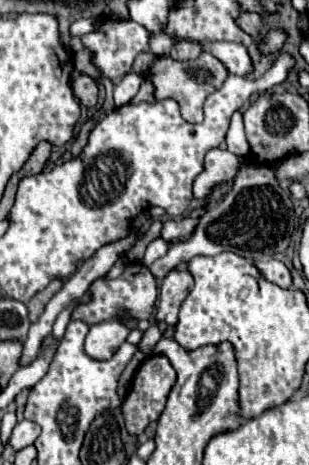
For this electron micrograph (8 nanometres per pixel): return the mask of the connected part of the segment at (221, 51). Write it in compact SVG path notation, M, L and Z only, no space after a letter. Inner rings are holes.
M233 42L209 44L209 52L215 58L219 58L225 64L225 68L235 76L247 76L249 72L253 72L253 62L243 44L233 44Z

